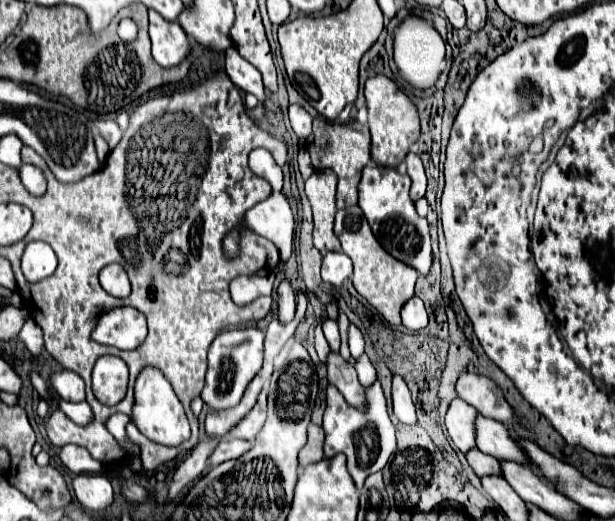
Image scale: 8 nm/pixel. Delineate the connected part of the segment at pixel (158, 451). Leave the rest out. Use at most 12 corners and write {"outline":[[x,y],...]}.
{"outline":[[134,423],[128,439],[140,447],[146,471],[174,459],[182,447],[148,441]]}

